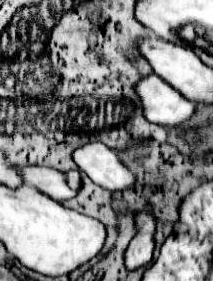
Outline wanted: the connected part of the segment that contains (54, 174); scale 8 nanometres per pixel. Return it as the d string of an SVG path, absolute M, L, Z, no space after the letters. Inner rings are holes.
M32 166L32 168L18 168L22 178L24 178L24 184L30 184L34 188L38 188L40 192L48 194L50 198L58 200L58 202L64 202L64 200L70 200L74 198L78 192L68 188L66 180L64 180L64 174L58 172L58 170L52 170L52 168L42 168L42 166Z

